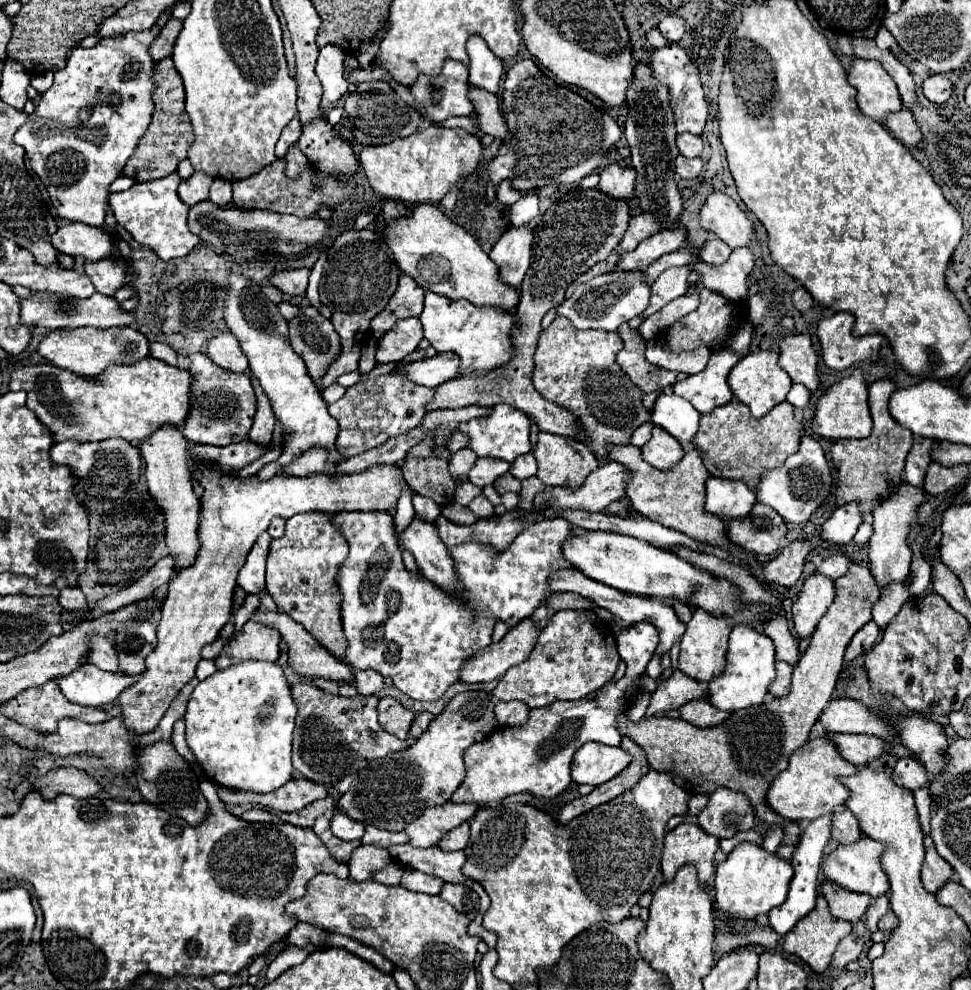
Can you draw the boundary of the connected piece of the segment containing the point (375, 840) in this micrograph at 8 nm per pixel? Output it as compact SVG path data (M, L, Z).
M366 827L366 833L362 837L362 845L374 845L374 847L382 847L382 849L388 849L394 843L408 843L408 835L404 831L390 833L384 829Z

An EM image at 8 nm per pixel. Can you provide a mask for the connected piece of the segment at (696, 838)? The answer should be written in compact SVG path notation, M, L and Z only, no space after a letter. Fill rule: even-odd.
M682 823L668 831L662 851L662 875L664 881L672 881L676 871L684 865L694 865L698 879L706 891L712 893L714 881L714 853L718 851L718 839L706 835L696 823Z

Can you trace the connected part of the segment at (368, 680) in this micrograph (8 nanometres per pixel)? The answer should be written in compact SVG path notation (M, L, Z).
M354 669L354 687L360 691L360 695L376 695L384 689L384 677L370 669Z

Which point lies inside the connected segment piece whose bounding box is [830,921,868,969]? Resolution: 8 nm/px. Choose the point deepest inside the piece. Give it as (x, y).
(849, 949)

